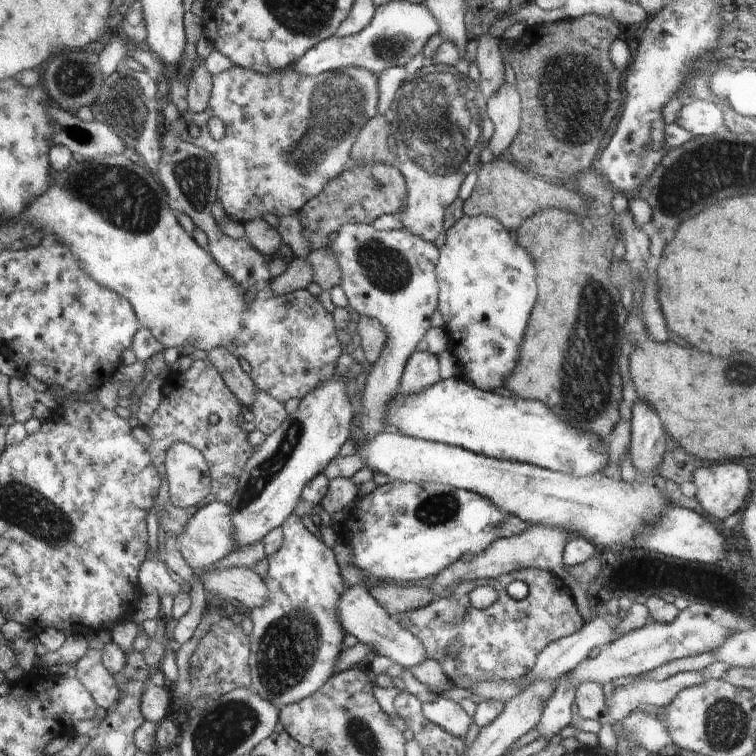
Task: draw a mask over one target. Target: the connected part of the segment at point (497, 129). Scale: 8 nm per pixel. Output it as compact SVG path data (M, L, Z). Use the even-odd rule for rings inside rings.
M504 82L496 92L487 98L487 118L494 124L494 133L488 141L488 148L495 158L507 155L520 125L522 109L521 95L517 83Z

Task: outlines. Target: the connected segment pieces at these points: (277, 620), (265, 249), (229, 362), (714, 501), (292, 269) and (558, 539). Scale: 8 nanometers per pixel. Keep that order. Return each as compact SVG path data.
M290 516L280 527L284 542L278 552L268 558L269 569L263 580L270 596L266 604L249 610L253 622L249 646L252 689L278 710L312 696L332 678L334 666L338 668L338 658L342 658L342 640L348 634L340 624L342 620L338 616L340 612L337 606L348 586L344 584L334 552L306 530L306 526L300 522L300 516Z
M256 219L252 222L245 222L245 239L263 255L269 258L277 256L280 247L284 243L282 236L265 219Z
M213 348L208 351L206 358L212 362L212 366L216 366L221 372L226 386L237 395L238 399L241 399L242 404L248 410L251 409L257 388L251 379L251 375L240 366L239 358L228 352L226 348Z
M741 462L700 466L694 471L695 498L704 512L725 521L744 506L750 476Z
M294 258L286 270L271 279L270 286L274 294L288 294L298 289L306 289L312 282L312 268L302 258Z
M542 524L529 525L528 530L524 530L520 536L500 537L489 549L484 550L482 554L477 554L470 562L462 562L458 559L438 573L432 582L432 592L439 595L446 590L476 579L498 579L502 575L514 572L521 572L524 568L538 568L540 570L554 571L560 578L566 574L564 572L563 550L566 546L570 534L564 528L552 528L552 526L542 526Z

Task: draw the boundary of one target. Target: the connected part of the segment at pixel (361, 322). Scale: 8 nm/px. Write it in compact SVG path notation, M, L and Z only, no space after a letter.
M358 316L355 318L354 328L359 334L360 346L364 350L366 364L371 366L381 358L385 351L389 350L385 327L374 318Z

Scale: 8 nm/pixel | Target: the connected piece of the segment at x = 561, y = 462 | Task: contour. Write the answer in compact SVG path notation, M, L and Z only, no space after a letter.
M451 377L414 396L397 395L388 410L386 424L398 433L463 448L482 456L541 466L586 477L604 472L609 465L609 444L602 438L576 430L562 422L545 403L518 397L503 397L480 390Z

